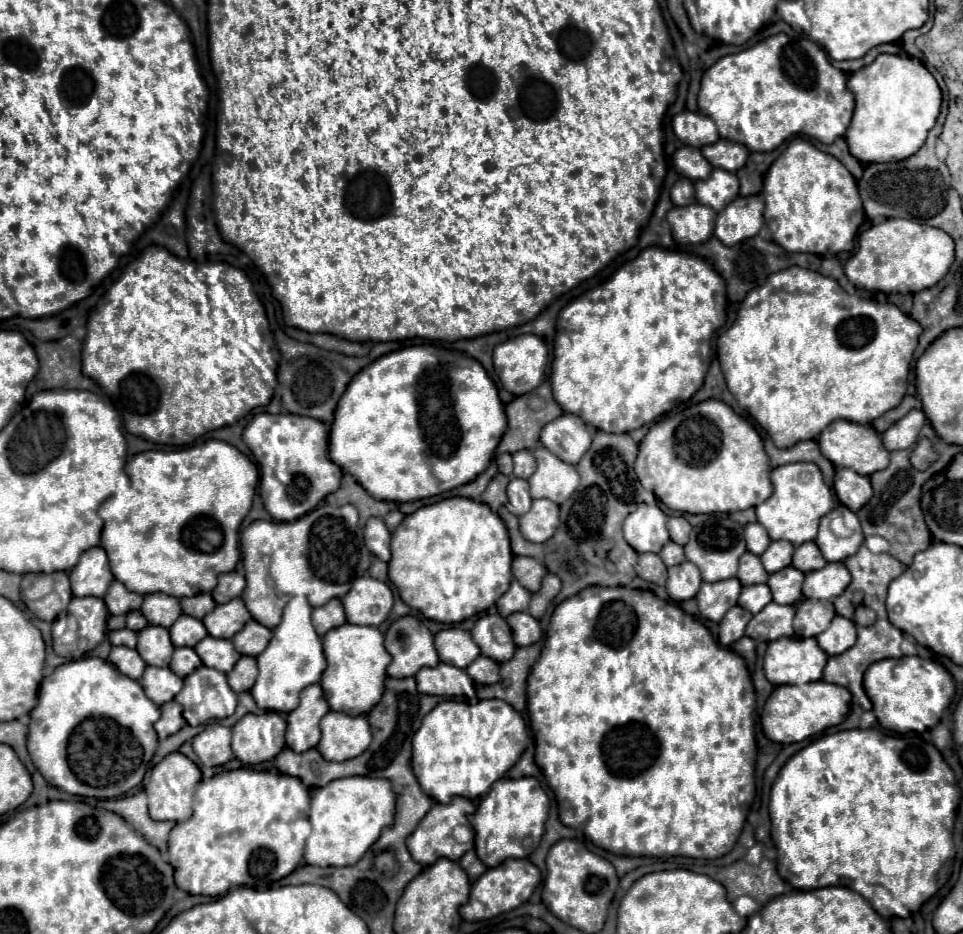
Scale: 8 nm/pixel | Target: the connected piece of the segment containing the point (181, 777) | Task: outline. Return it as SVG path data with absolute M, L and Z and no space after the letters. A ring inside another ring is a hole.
M169 753L151 771L151 779L145 787L149 797L149 815L155 821L187 821L193 815L193 789L201 781L199 767L183 753Z

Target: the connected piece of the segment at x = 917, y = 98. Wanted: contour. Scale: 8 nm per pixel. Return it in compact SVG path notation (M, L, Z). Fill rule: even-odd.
M877 55L871 65L849 75L847 87L855 93L855 113L845 135L853 157L861 163L901 161L921 149L937 121L941 89L919 59Z

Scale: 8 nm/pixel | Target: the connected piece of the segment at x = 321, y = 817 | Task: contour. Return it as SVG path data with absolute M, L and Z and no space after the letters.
M353 775L335 779L325 787L311 791L311 827L313 833L305 845L305 863L317 867L343 867L357 863L365 851L379 839L385 827L395 821L397 795L391 789L389 779Z

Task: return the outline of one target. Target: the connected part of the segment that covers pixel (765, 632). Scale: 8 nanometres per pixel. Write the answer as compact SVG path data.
M771 601L765 605L757 615L753 615L746 627L745 635L758 641L773 641L779 637L793 635L793 617L795 607L793 605L779 605Z

